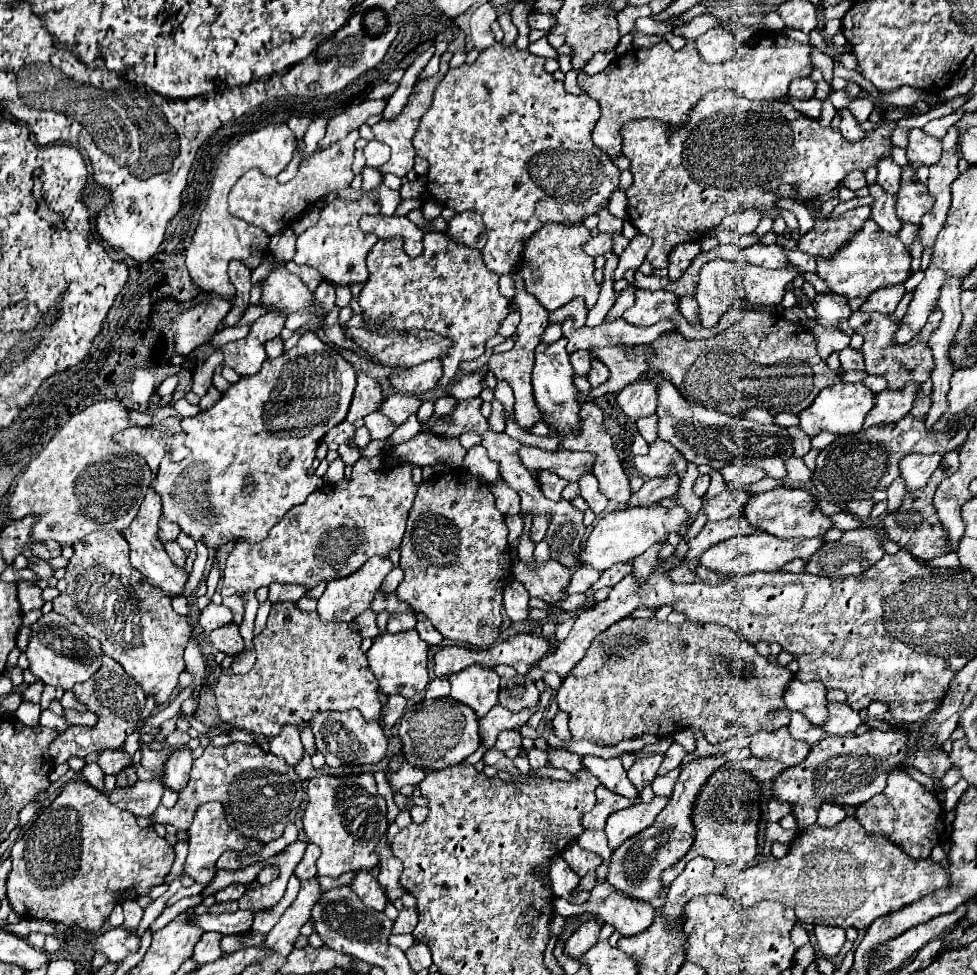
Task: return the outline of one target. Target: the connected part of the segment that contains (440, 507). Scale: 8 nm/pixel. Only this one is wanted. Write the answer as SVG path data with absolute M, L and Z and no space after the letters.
M462 468L422 482L400 550L406 578L396 598L424 614L452 642L482 650L492 646L502 626L502 594L514 578L504 516L494 506L490 486Z

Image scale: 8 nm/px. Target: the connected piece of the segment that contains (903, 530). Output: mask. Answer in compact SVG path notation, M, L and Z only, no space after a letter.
M960 448L948 452L940 466L936 468L936 472L928 478L928 484L920 490L910 490L906 492L904 496L904 502L900 506L900 510L896 512L890 512L886 518L884 518L884 532L886 532L886 538L896 542L902 550L910 552L914 558L920 558L920 560L932 560L932 558L938 558L938 556L944 556L948 554L948 534L944 534L944 528L940 526L940 518L934 510L934 504L932 504L932 498L934 498L934 492L938 488L938 484L942 480L946 480L950 474L954 474L958 470L958 454L960 454Z

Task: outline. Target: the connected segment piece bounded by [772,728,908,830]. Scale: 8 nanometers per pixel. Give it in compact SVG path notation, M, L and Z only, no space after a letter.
M868 730L862 736L826 736L812 746L808 758L784 770L774 780L774 796L794 804L794 816L798 818L798 830L816 822L818 808L828 802L836 806L860 806L864 798L880 794L886 786L888 770L902 766L908 758L908 734L890 730Z

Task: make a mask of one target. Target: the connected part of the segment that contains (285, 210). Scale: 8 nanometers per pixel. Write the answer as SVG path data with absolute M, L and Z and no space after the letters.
M352 130L344 140L332 144L328 150L314 152L310 158L300 162L298 176L286 184L278 184L276 178L264 176L260 170L248 170L232 188L228 196L230 214L236 218L242 218L250 224L262 226L268 234L276 234L282 228L286 228L300 212L304 212L308 206L312 206L320 196L328 192L340 192L346 190L354 178L352 174L352 162L354 162L354 144L360 138L358 130Z

